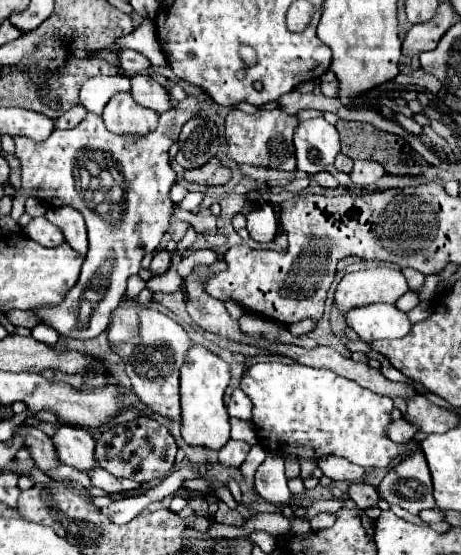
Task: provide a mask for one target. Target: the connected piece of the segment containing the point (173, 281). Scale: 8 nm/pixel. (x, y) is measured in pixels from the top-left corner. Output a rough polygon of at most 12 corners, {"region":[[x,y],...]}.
{"region":[[168,242],[166,249],[173,253],[167,273],[151,277],[147,289],[161,293],[177,293],[183,279],[177,275],[177,243]]}

